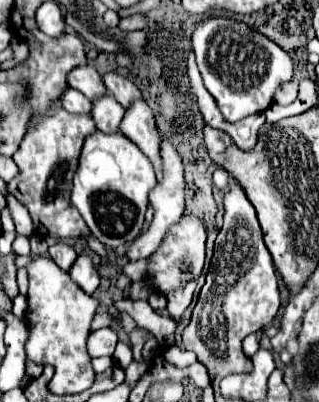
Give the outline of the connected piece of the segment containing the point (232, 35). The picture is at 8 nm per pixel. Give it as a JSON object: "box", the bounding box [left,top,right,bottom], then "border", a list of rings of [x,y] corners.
{"box":[192,18,294,122],"border":[[[210,18],[200,22],[192,34],[192,46],[204,86],[228,122],[264,112],[272,104],[276,88],[286,84],[294,72],[290,56],[278,44],[236,20]]]}

